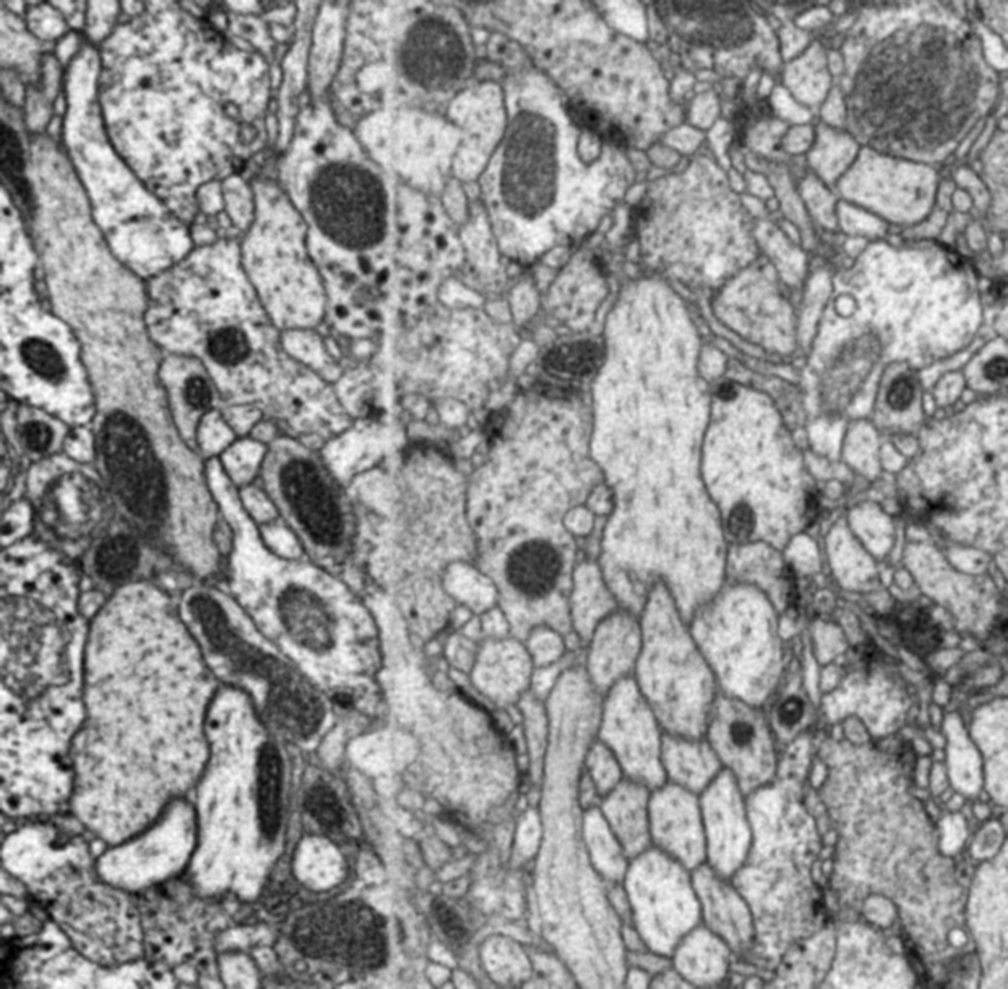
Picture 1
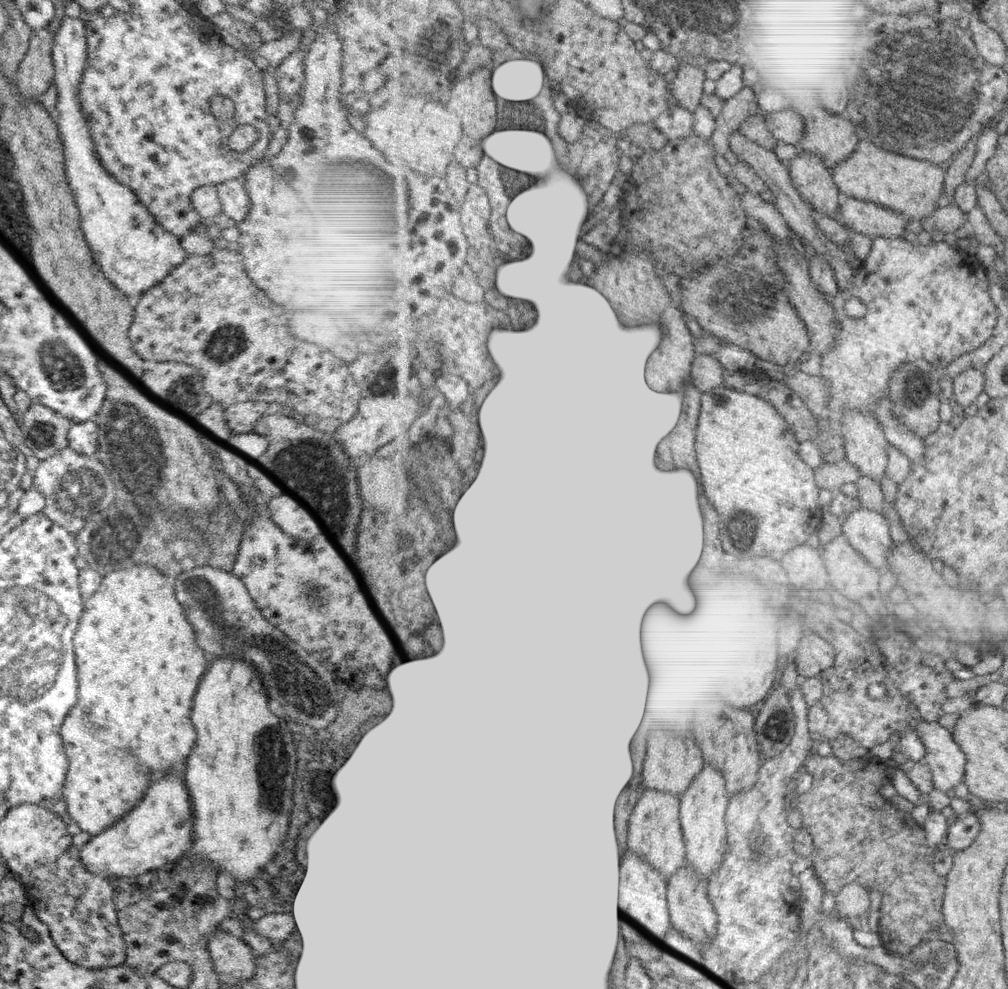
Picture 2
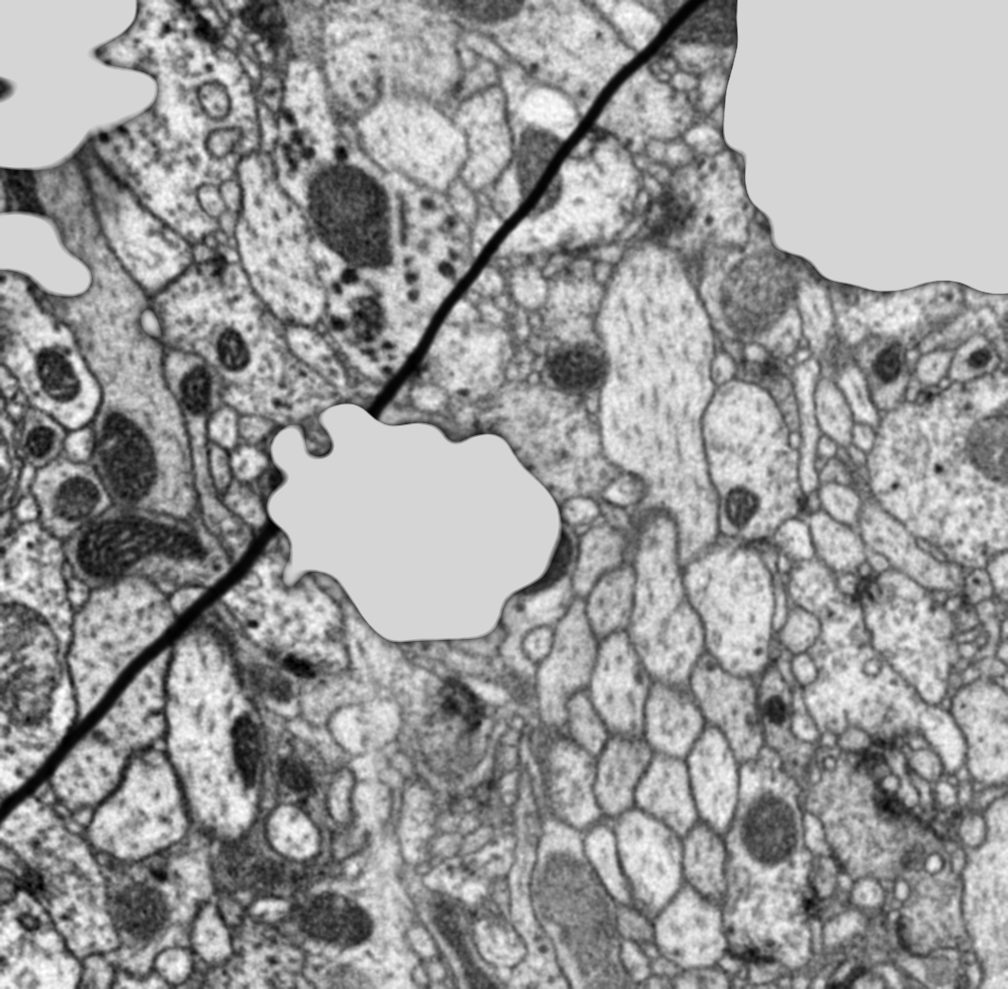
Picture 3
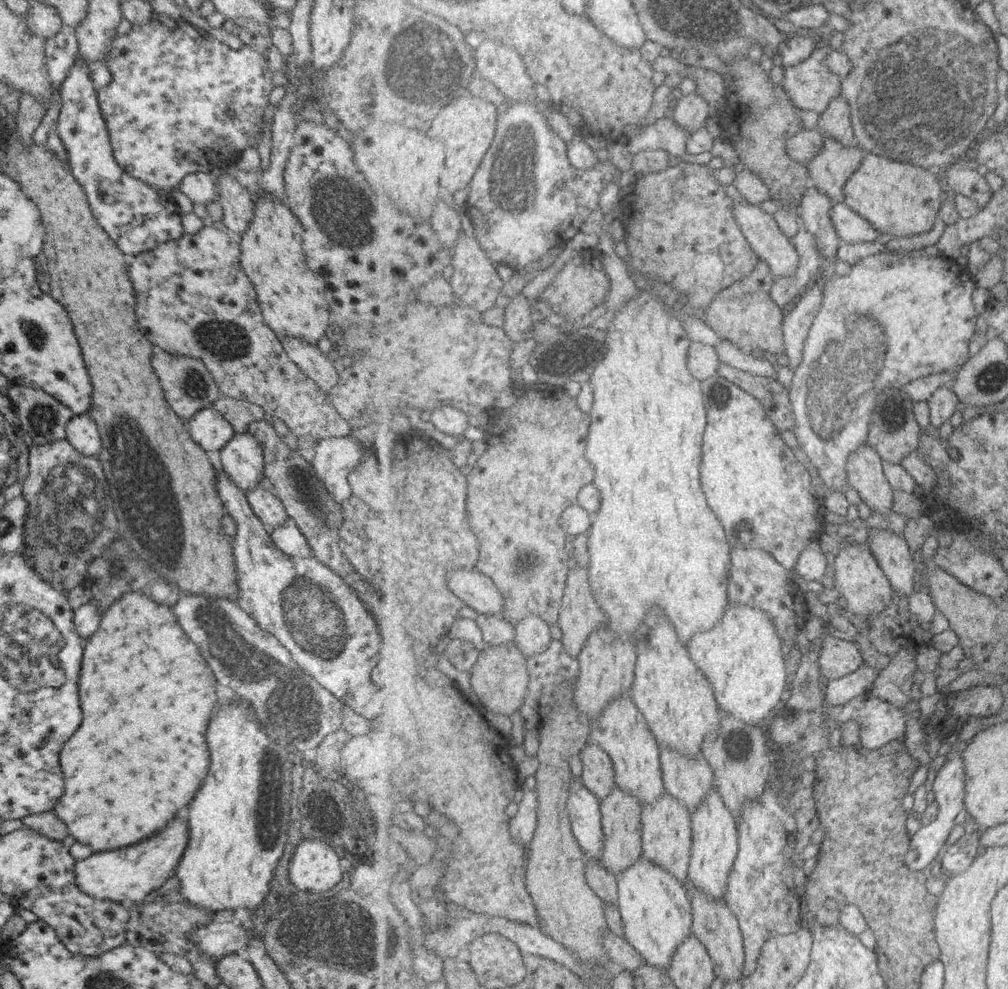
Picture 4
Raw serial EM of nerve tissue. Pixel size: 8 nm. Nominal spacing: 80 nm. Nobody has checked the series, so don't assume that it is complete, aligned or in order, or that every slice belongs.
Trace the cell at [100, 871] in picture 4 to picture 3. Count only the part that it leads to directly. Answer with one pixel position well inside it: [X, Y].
[150, 812]

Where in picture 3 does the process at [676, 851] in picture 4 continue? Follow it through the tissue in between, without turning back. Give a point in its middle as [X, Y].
[666, 792]

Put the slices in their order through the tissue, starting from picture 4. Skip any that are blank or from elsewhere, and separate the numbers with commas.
4, 1, 2, 3

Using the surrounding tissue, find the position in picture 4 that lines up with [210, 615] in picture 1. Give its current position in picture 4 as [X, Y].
[211, 617]

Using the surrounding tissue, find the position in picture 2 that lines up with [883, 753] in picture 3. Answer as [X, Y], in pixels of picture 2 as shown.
[878, 765]

